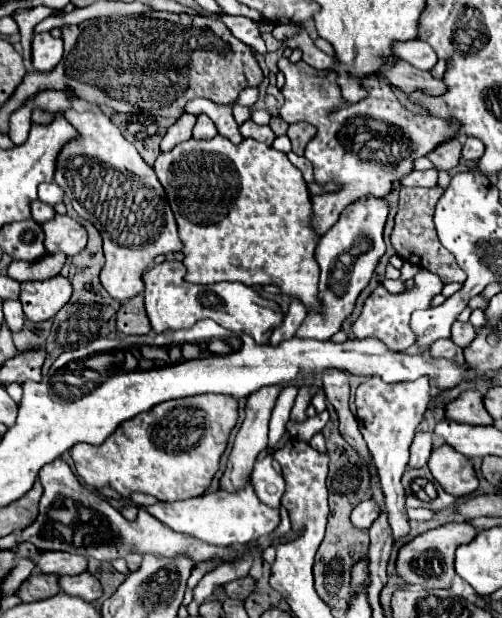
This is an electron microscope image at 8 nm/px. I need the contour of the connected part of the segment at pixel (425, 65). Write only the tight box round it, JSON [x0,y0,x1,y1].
[393,39,437,71]

